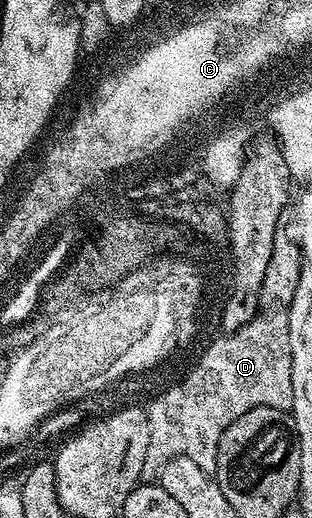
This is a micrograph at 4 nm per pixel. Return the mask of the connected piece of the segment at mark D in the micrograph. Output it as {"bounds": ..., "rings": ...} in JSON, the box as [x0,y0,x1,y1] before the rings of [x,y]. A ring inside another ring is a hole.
{"bounds":[145,310,293,474],"rings":[[[267,310],[254,316],[249,323],[237,329],[233,334],[212,339],[207,349],[202,349],[203,364],[197,364],[199,371],[195,375],[187,373],[183,388],[175,388],[171,396],[158,393],[146,405],[149,422],[149,450],[145,458],[148,473],[157,474],[173,458],[188,456],[201,466],[201,470],[214,473],[217,462],[217,446],[221,434],[241,414],[254,408],[276,408],[286,412],[293,406],[293,362],[289,354],[289,318],[286,311]]]}

